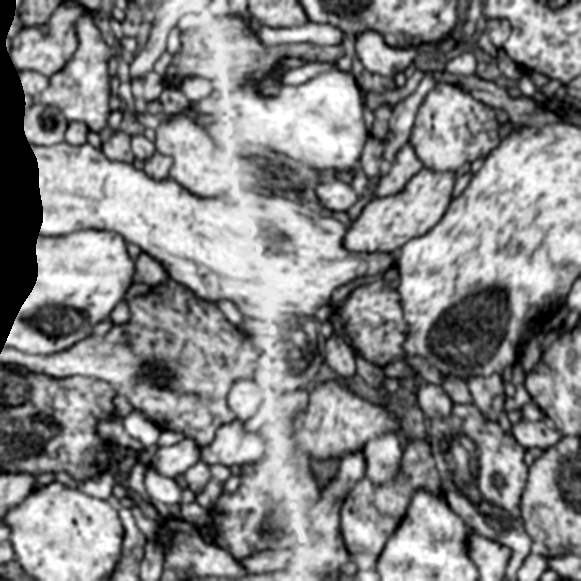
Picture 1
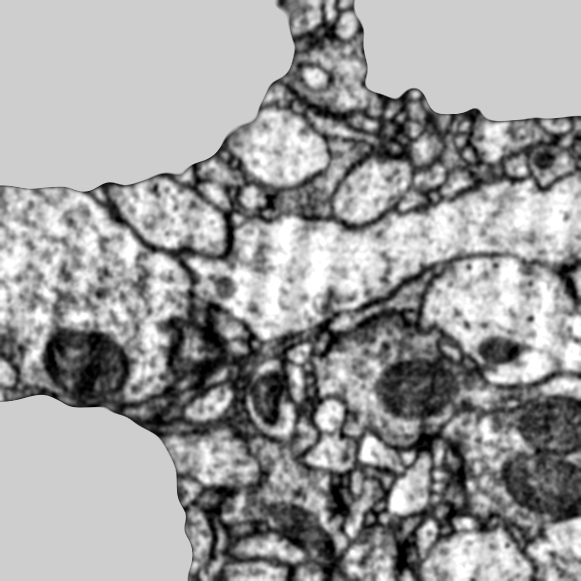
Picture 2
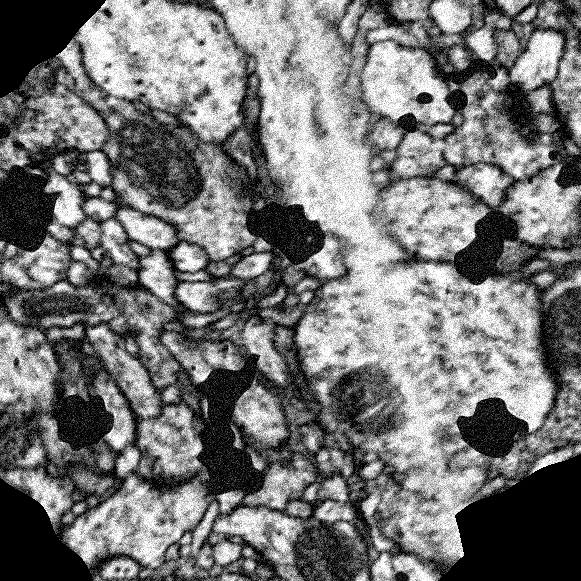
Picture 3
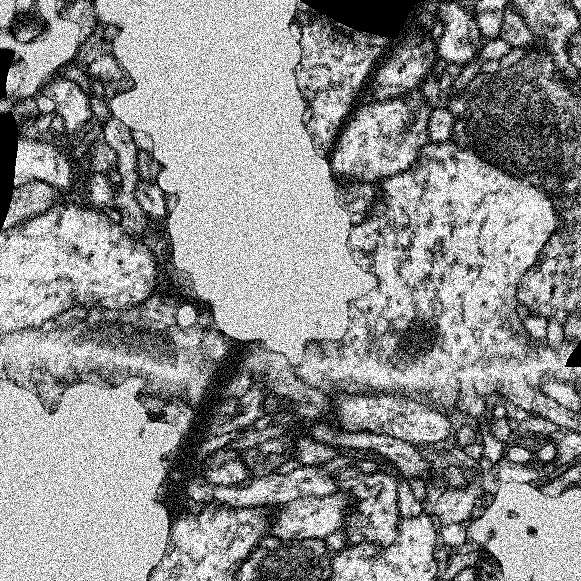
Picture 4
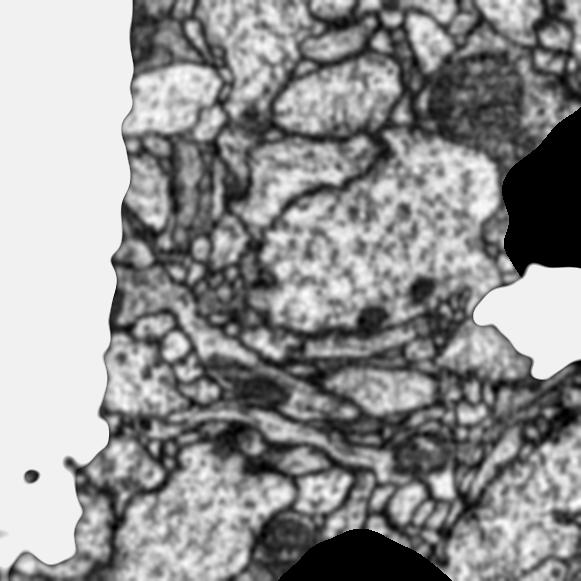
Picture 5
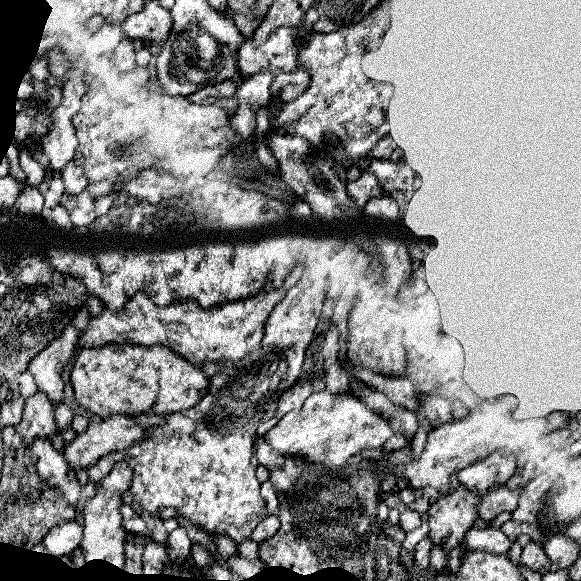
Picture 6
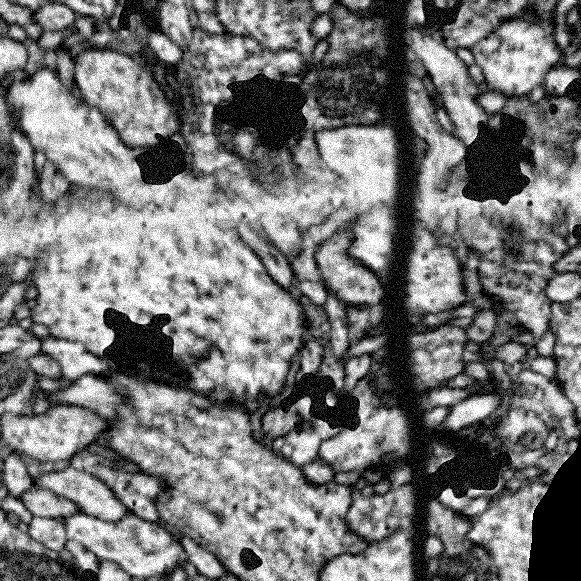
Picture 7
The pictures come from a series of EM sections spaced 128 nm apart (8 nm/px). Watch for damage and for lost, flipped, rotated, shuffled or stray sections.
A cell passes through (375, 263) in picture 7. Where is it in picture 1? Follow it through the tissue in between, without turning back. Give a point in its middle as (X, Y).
(42, 294)

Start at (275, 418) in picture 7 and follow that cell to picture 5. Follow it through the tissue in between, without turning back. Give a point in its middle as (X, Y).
(204, 392)

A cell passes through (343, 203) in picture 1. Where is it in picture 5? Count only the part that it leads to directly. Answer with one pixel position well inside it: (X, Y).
(212, 119)

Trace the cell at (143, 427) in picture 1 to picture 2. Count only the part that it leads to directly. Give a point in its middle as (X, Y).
(409, 496)

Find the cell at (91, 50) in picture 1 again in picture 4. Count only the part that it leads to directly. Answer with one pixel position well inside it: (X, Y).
(67, 98)

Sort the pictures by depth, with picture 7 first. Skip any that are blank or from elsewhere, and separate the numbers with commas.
7, 6, 5, 4, 3, 2, 1

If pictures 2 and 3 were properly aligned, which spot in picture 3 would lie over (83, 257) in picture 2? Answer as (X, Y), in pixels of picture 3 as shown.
(459, 321)

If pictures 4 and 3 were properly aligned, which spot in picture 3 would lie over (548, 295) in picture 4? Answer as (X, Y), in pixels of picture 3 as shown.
(468, 453)

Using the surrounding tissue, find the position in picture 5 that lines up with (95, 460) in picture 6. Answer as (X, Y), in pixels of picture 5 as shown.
(363, 6)

